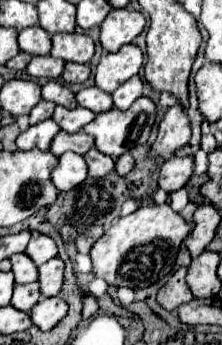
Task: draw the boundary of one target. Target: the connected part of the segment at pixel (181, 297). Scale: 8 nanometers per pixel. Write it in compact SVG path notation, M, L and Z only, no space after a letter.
M179 268L167 284L163 284L157 292L157 302L159 306L163 306L165 310L173 312L177 310L181 304L189 302L193 296L191 296L191 290L189 286L185 284L185 274L187 274L187 268Z

